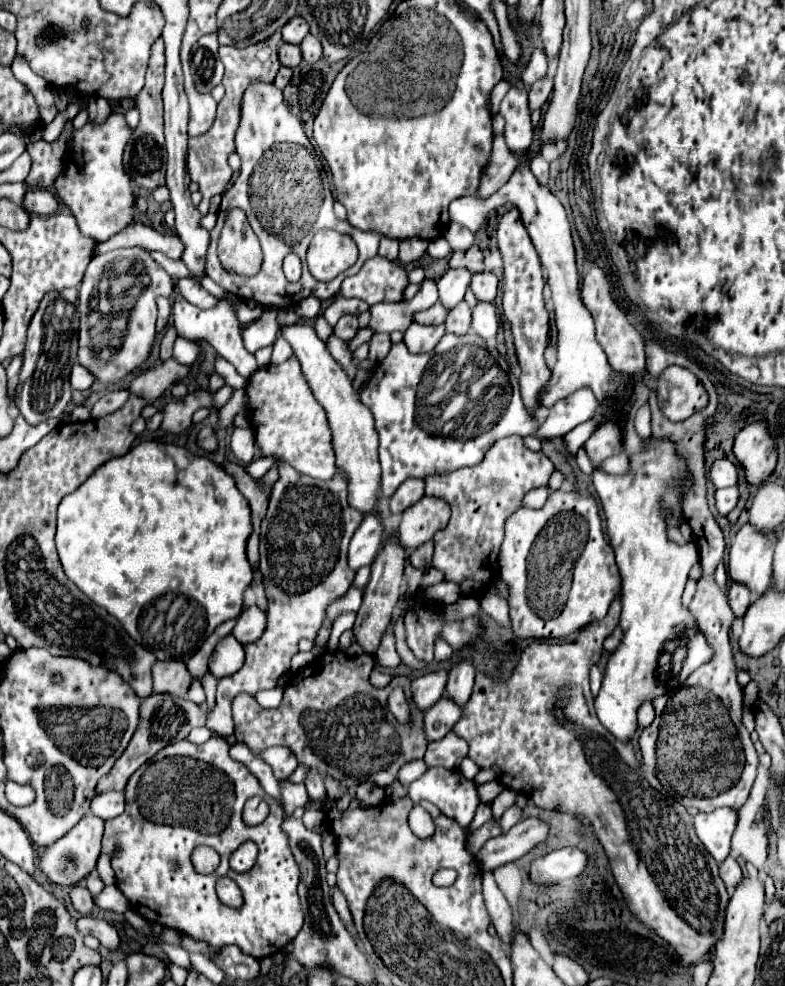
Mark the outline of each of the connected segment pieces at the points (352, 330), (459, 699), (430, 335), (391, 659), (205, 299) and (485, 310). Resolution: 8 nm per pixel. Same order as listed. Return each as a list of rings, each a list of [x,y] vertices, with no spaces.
[[[346,314],[346,316],[342,316],[342,318],[338,320],[338,324],[334,326],[334,336],[342,338],[342,340],[346,340],[346,342],[350,342],[350,340],[356,336],[356,332],[358,332],[358,316]]]
[[[462,662],[456,664],[450,674],[448,674],[448,684],[446,684],[446,698],[456,702],[458,706],[464,706],[472,694],[472,684],[474,684],[474,666],[472,662]]]
[[[410,324],[406,334],[404,334],[404,342],[410,348],[410,352],[432,352],[434,346],[440,342],[440,338],[444,336],[444,324],[438,326],[424,326],[424,324]]]
[[[388,628],[386,636],[382,638],[382,644],[376,652],[376,660],[380,666],[384,668],[396,668],[400,664],[400,656],[396,652],[396,644],[394,644],[394,634],[392,634],[392,628]]]
[[[180,278],[180,280],[176,282],[176,288],[178,288],[178,292],[180,292],[190,304],[194,304],[194,306],[212,308],[212,304],[218,302],[218,300],[216,300],[212,294],[208,294],[196,280]]]
[[[478,302],[472,308],[472,330],[484,340],[492,340],[496,338],[498,328],[500,328],[500,322],[496,314],[496,306],[488,302]]]

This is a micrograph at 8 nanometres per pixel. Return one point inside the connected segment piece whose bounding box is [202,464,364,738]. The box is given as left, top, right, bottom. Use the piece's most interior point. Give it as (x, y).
(305, 533)

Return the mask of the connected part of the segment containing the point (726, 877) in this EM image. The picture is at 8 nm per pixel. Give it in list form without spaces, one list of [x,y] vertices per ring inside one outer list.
[[[726,858],[722,864],[720,864],[720,878],[724,880],[726,886],[738,886],[740,880],[742,880],[742,870],[738,866],[738,862],[734,858]]]

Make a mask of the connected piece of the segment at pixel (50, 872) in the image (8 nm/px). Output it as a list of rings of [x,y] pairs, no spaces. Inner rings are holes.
[[[86,814],[70,832],[66,832],[62,838],[58,838],[52,846],[46,846],[40,854],[40,872],[48,878],[48,882],[72,888],[96,868],[96,860],[100,856],[100,840],[104,832],[104,820],[98,820],[94,814]]]

